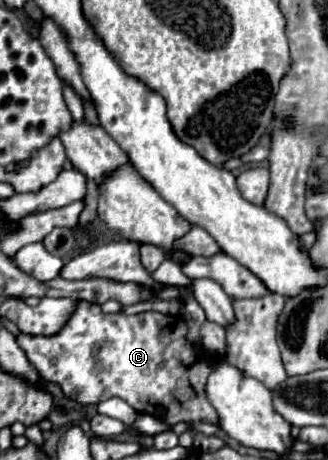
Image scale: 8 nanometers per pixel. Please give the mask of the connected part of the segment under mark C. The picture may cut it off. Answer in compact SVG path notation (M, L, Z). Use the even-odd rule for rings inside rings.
M79 299L75 303L75 315L67 319L59 335L17 335L19 347L25 351L27 361L37 369L43 381L61 387L63 395L79 403L101 403L111 397L121 397L135 411L161 417L165 423L175 425L179 421L207 421L217 423L217 413L205 397L207 375L211 373L211 355L191 345L185 339L187 323L181 317L161 313L137 313L137 315L107 315L99 305Z

